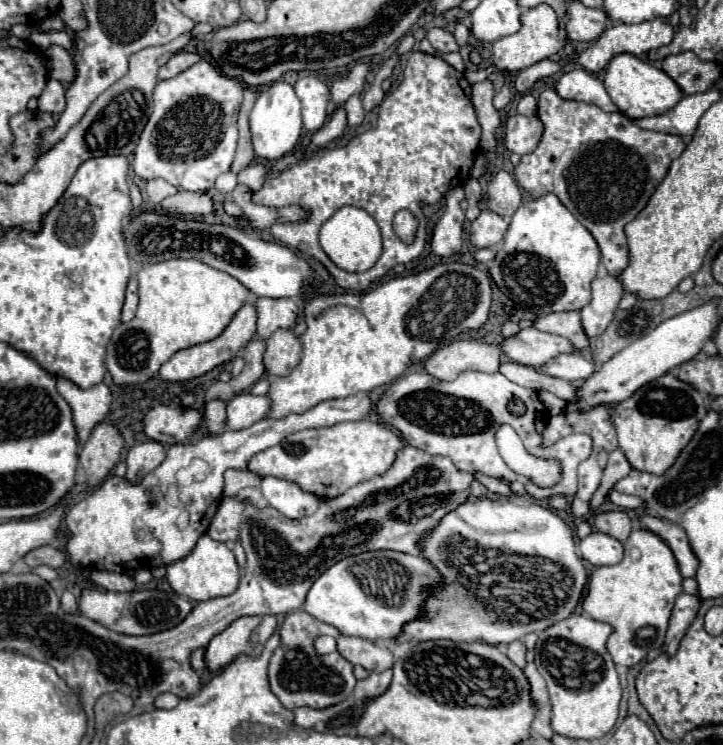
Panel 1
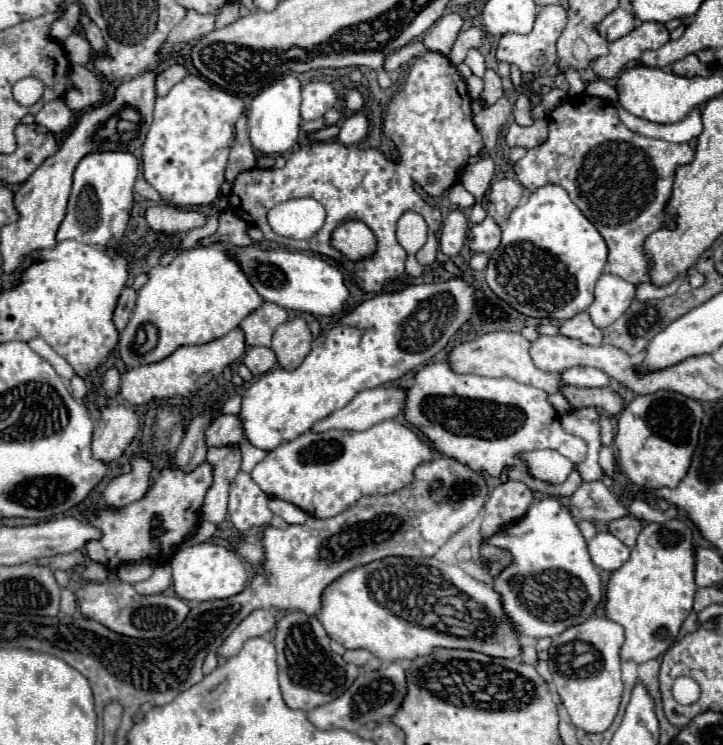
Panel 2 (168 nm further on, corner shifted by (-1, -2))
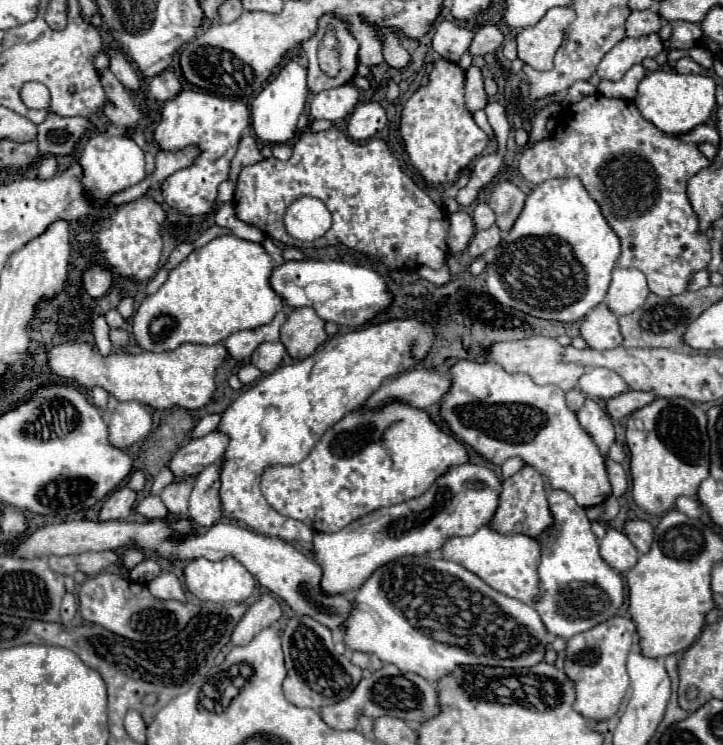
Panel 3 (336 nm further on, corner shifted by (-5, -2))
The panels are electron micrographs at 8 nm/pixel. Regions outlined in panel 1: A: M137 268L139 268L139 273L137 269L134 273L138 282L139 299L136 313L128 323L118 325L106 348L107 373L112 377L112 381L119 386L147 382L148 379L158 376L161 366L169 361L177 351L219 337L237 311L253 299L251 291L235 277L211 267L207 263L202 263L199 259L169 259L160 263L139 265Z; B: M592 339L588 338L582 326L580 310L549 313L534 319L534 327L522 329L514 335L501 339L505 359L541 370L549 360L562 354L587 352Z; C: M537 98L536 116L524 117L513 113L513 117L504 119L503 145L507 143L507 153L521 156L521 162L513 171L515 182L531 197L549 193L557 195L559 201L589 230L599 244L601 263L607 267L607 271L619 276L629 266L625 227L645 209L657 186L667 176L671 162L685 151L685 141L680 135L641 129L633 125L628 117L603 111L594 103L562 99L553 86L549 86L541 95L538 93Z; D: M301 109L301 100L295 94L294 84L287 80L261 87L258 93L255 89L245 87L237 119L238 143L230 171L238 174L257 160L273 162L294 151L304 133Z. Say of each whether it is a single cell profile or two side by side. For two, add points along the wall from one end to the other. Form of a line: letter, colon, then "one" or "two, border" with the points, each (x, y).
A: one
B: two, border (534, 327), (566, 337), (583, 352)
C: two, border (537, 115), (543, 125), (542, 135), (536, 147), (521, 156)
D: two, border (258, 93), (248, 115), (252, 148), (257, 159)

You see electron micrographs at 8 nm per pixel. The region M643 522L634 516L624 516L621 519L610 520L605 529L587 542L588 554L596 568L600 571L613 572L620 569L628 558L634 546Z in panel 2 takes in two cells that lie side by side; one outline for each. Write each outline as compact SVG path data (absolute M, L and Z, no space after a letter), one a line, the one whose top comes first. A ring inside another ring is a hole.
M624 516L621 519L610 520L605 524L606 531L620 539L628 548L634 546L640 530L643 528L643 522L634 516Z
M599 530L597 534L587 542L588 554L596 568L600 571L613 572L620 569L628 558L631 548L624 545L620 539L610 532Z

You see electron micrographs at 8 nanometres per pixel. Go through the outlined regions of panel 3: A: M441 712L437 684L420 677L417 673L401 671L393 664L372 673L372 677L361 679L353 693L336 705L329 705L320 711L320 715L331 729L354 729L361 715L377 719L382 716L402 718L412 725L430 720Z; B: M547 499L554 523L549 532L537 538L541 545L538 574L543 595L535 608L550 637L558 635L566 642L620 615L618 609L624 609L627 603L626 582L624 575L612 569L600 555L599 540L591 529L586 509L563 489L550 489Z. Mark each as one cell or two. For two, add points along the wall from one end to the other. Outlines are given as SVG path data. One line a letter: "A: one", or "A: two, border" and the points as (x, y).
A: one
B: one

